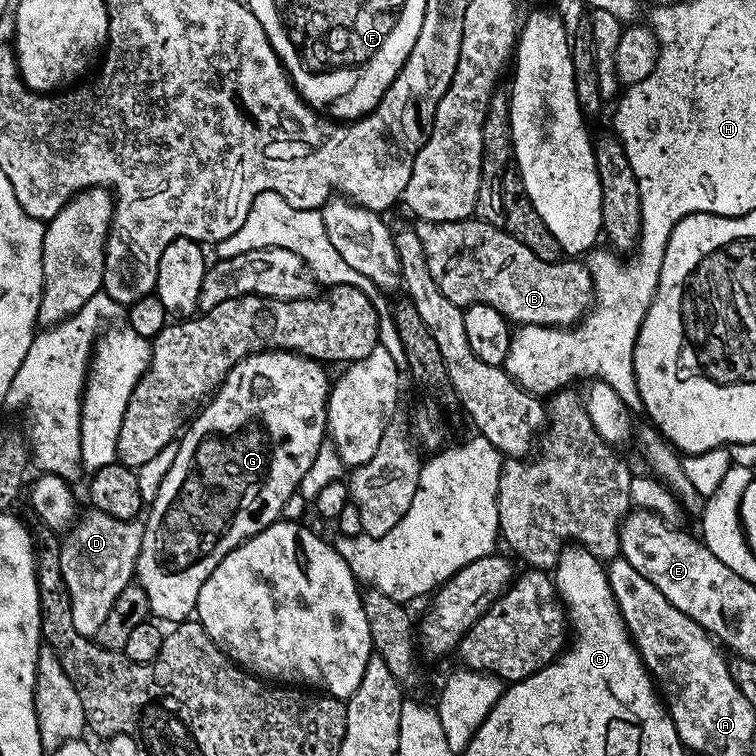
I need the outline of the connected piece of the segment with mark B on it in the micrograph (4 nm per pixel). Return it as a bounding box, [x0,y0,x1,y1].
[414,218,593,329]

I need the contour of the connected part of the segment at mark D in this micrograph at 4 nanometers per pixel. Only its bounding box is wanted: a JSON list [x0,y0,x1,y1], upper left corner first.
[60,510,144,637]

